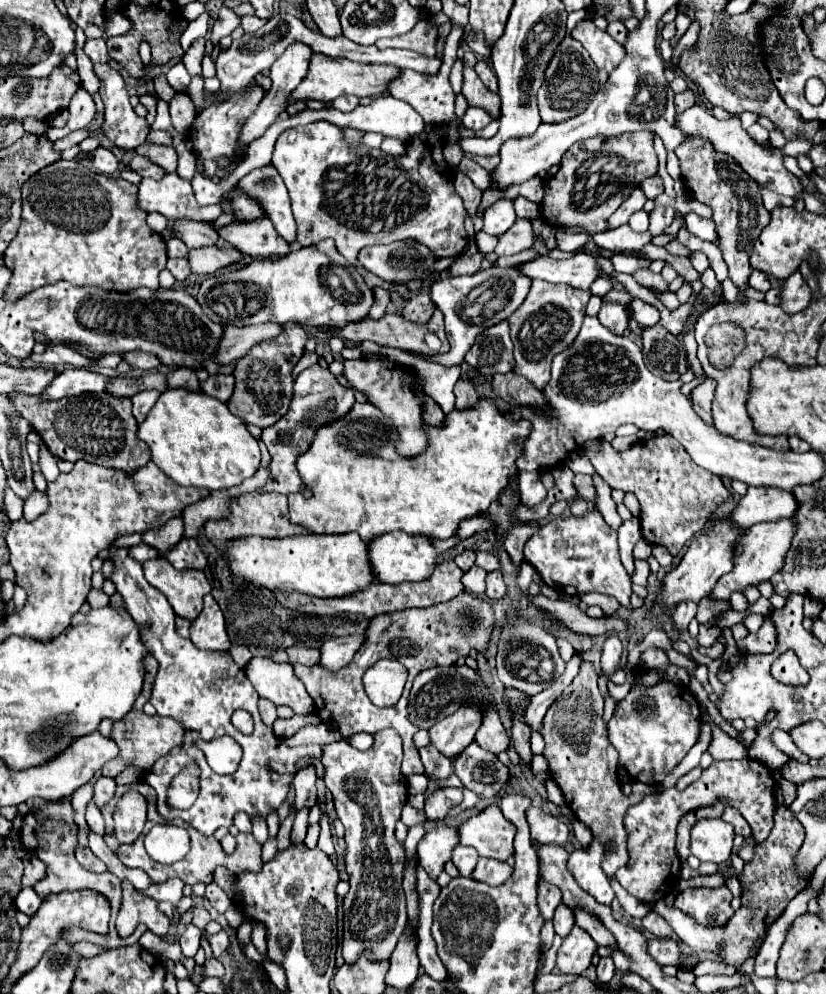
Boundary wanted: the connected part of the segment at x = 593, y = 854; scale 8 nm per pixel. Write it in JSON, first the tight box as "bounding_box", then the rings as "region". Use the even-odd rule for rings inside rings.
{"bounding_box":[569,840,613,904],"region":[[[593,840],[589,848],[573,850],[569,856],[569,870],[575,876],[581,890],[591,894],[599,904],[611,904],[613,890],[609,886],[609,878],[601,870],[603,846],[601,842]]]}

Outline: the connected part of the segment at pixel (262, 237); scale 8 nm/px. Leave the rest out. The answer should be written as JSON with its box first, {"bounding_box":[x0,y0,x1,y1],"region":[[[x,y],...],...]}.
{"bounding_box":[219,218,291,258],"region":[[[269,218],[255,222],[233,222],[219,230],[219,238],[233,244],[251,258],[285,256],[291,252],[289,244],[277,234]]]}

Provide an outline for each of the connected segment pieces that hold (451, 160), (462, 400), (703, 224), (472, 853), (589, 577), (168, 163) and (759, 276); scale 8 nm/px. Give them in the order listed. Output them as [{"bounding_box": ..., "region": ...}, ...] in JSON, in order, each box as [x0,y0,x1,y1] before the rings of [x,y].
[{"bounding_box":[443,142,464,167],"region":[[[459,142],[457,143],[447,143],[443,149],[443,155],[447,160],[447,163],[451,167],[457,167],[464,156],[464,153],[460,147]]]},{"bounding_box":[455,378,479,410],"region":[[[461,378],[461,380],[457,380],[457,384],[455,384],[455,398],[457,398],[455,408],[457,408],[457,410],[463,410],[463,408],[471,408],[473,404],[477,404],[479,394],[477,394],[477,390],[475,390],[475,386],[473,386],[471,380]]]},{"bounding_box":[685,212,717,244],"region":[[[691,212],[691,214],[687,214],[687,216],[685,216],[685,228],[687,228],[693,236],[697,236],[697,238],[717,244],[715,224],[713,224],[713,220],[711,220],[711,218],[703,218],[703,216],[699,216],[699,214],[693,214],[693,212]]]},{"bounding_box":[453,846,477,876],"region":[[[457,846],[453,850],[453,864],[457,866],[459,874],[461,876],[471,876],[471,872],[475,870],[475,864],[477,864],[477,850],[473,848],[467,848],[467,846]]]},{"bounding_box":[525,510,633,608],"region":[[[589,510],[585,516],[553,518],[539,528],[525,544],[525,560],[535,566],[543,582],[559,594],[579,596],[585,592],[609,594],[619,600],[621,606],[629,608],[633,594],[631,580],[619,560],[617,532],[611,530],[597,510]]]},{"bounding_box":[135,144,177,172],"region":[[[143,144],[135,152],[149,158],[157,166],[165,168],[165,172],[173,172],[177,168],[177,154],[171,146],[165,148],[165,146],[155,146],[155,144]]]},{"bounding_box":[749,270,771,292],"region":[[[753,270],[753,274],[751,274],[751,280],[749,280],[751,284],[751,288],[755,288],[755,290],[761,290],[761,292],[767,292],[769,288],[771,288],[771,282],[769,282],[769,278],[763,274],[763,272],[757,272],[757,270]]]}]

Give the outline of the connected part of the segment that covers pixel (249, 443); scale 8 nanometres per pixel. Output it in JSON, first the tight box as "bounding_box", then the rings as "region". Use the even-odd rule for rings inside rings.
{"bounding_box":[137,388,261,490],"region":[[[183,388],[165,390],[145,422],[137,432],[139,440],[143,440],[151,448],[151,460],[177,484],[181,486],[197,486],[207,490],[225,490],[241,484],[245,478],[253,476],[259,470],[261,452],[257,440],[249,434],[245,422],[229,412],[227,404],[221,400],[207,396],[205,392],[189,392]]]}

